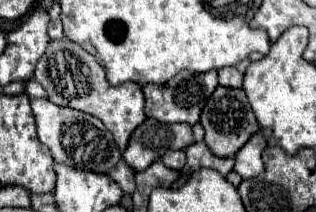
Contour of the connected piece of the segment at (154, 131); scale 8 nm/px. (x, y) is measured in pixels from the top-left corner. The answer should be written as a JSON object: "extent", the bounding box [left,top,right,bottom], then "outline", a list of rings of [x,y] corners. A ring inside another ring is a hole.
{"extent":[123,118,193,170],"outline":[[[147,118],[133,132],[127,150],[123,152],[123,160],[135,170],[145,170],[167,150],[185,150],[193,142],[189,124],[161,124]]]}

